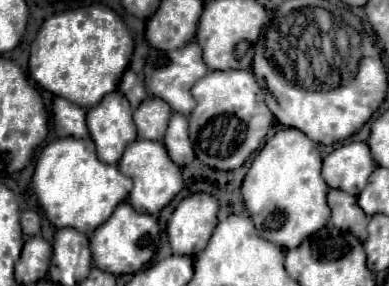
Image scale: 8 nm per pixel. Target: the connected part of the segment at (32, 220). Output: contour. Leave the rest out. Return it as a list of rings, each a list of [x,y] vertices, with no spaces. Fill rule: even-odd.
[[[33,210],[23,212],[23,214],[21,214],[21,228],[23,228],[23,234],[25,234],[25,236],[35,236],[35,234],[39,234],[39,228],[41,228],[41,224],[39,224],[39,214],[33,212]]]

